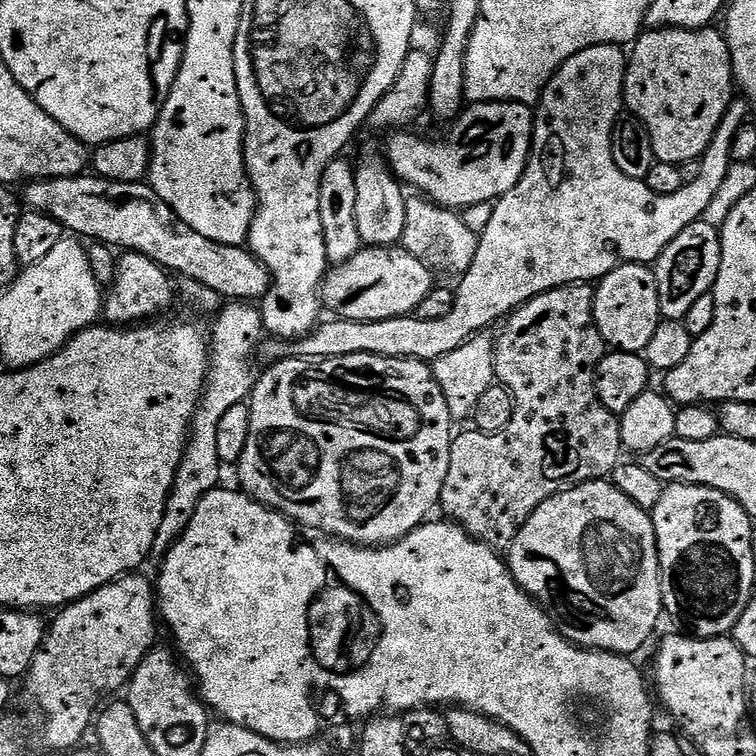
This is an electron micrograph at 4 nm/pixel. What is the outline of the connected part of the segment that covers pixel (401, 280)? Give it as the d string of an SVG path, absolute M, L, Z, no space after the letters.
M401 246L391 248L370 248L361 247L354 258L335 265L324 277L322 285L322 304L329 313L345 320L389 320L399 316L412 316L417 306L430 294L434 287L432 272L423 259L408 253Z

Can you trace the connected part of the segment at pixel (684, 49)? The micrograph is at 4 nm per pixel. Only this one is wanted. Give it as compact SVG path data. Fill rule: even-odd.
M712 26L706 28L654 28L641 31L631 45L630 55L627 57L628 68L624 72L624 103L627 111L631 115L638 117L646 126L646 130L650 134L650 146L654 150L659 163L688 166L691 160L699 161L703 157L705 150L710 146L710 142L715 138L716 131L726 114L728 105L734 99L734 93L732 93L732 88L734 92L734 77L732 75L730 50L728 49L728 43L724 41L723 31L716 29L715 32L714 29L715 27Z

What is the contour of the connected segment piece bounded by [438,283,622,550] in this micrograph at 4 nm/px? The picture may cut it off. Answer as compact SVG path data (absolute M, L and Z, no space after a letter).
M591 283L568 284L564 288L555 288L549 292L544 292L541 296L527 300L521 308L511 313L506 320L508 325L501 330L500 337L495 337L494 363L496 366L496 380L510 390L510 394L516 403L514 414L510 418L510 426L506 426L506 430L501 432L489 432L487 434L472 430L469 431L469 436L457 435L453 439L452 449L450 450L450 470L446 470L446 482L442 482L442 494L438 505L439 511L444 511L445 513L441 513L451 523L459 524L475 540L480 541L482 544L487 544L490 548L497 550L511 548L514 538L518 538L518 534L522 530L524 523L530 518L530 514L534 514L534 510L538 510L538 506L542 506L542 502L546 502L551 496L556 496L560 492L577 488L579 484L611 477L617 464L621 463L622 456L620 456L620 452L622 453L622 445L620 442L618 416L611 413L610 410L606 410L606 406L602 406L602 402L596 393L596 365L603 358L606 345L594 318L595 297L596 294Z

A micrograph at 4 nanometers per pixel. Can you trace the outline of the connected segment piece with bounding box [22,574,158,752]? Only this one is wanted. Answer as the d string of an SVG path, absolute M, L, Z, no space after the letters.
M125 574L120 577L119 580L110 582L106 586L102 586L98 590L94 590L90 594L86 594L82 599L76 600L74 603L69 604L57 611L56 616L47 625L44 642L40 649L34 654L32 659L32 665L29 666L26 675L23 677L22 683L24 688L28 691L28 696L32 699L32 704L38 711L44 715L44 721L40 724L40 740L49 748L52 752L68 752L71 748L76 748L80 744L80 739L84 735L89 735L90 725L93 723L94 717L97 715L98 709L101 707L102 699L100 696L104 696L107 692L116 692L125 687L128 681L132 679L134 670L138 670L138 666L142 662L142 658L151 652L156 640L156 624L158 625L158 597L154 591L153 581L147 580L146 577L140 576L141 574Z

